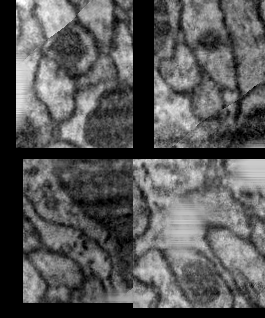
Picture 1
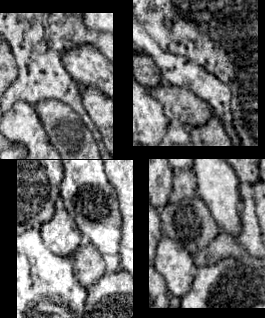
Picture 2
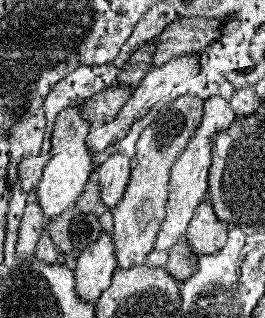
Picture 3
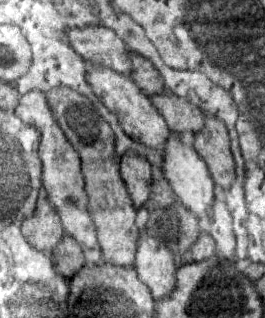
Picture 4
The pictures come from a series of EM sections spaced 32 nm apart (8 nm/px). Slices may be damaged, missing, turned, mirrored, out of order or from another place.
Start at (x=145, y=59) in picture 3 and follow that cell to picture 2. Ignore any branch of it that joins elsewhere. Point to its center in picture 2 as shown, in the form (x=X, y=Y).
(x=144, y=69)

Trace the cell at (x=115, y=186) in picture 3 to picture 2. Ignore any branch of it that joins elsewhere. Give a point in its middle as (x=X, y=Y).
(x=158, y=173)

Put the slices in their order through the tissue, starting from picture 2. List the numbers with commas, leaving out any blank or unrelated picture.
2, 1, 4, 3

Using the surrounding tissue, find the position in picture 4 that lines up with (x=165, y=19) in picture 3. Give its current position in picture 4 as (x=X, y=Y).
(x=115, y=25)

